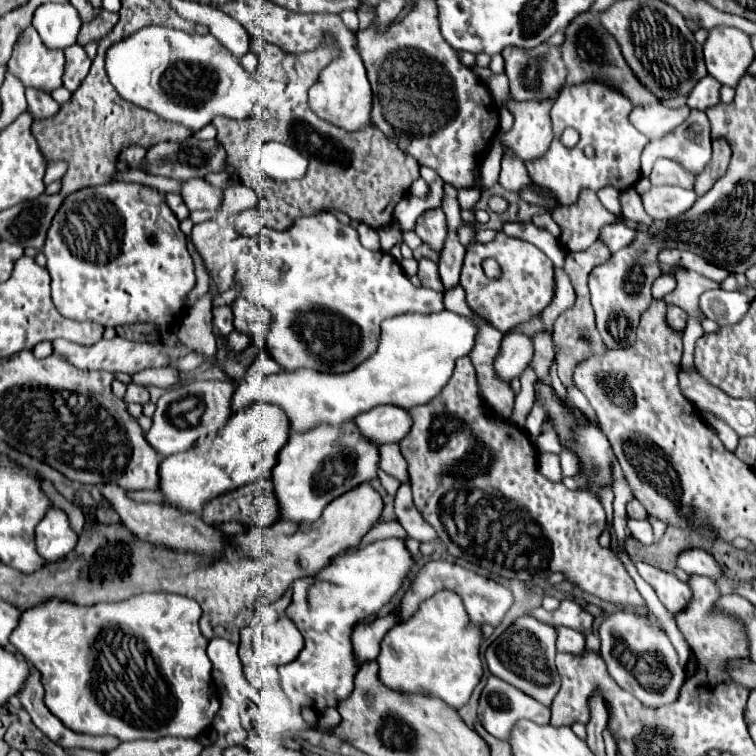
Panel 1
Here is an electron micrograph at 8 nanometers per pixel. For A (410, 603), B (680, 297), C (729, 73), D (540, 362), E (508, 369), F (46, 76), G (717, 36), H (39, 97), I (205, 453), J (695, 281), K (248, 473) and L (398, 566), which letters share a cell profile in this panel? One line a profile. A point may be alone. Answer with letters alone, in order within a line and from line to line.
A
B J
C G
D
E
F
H
I K
L

